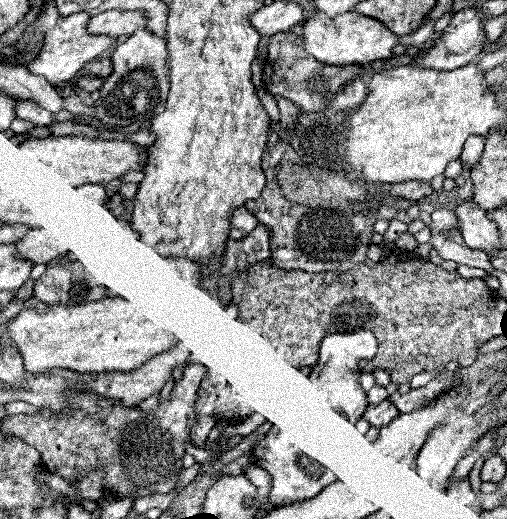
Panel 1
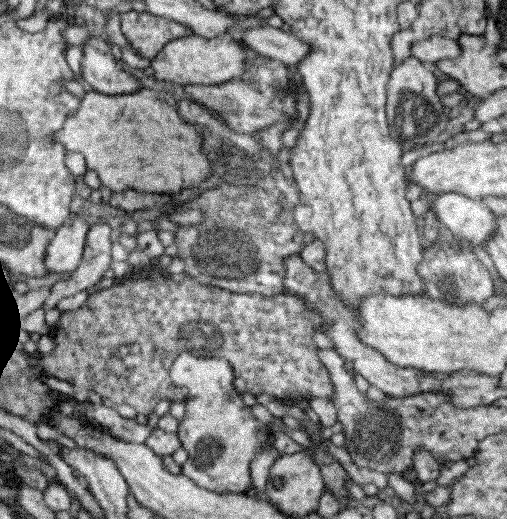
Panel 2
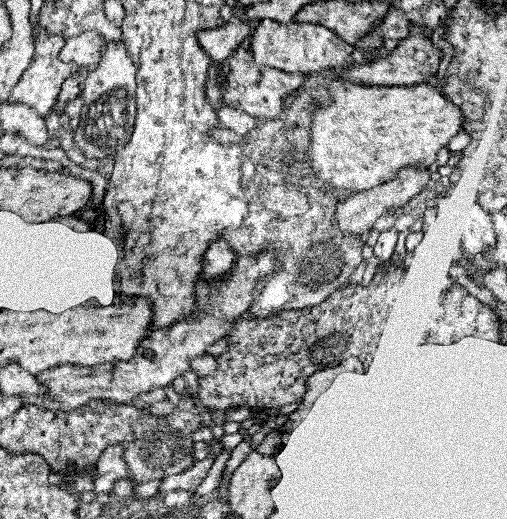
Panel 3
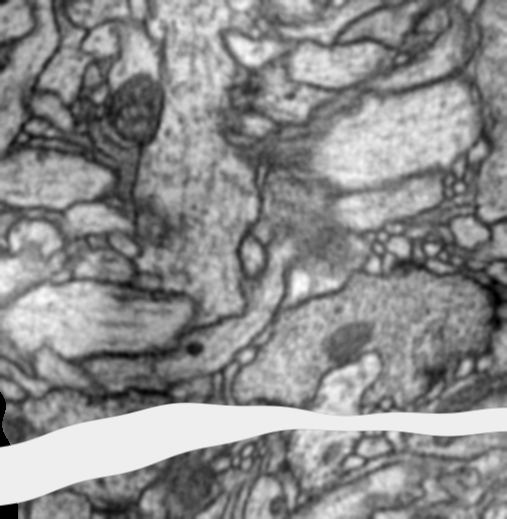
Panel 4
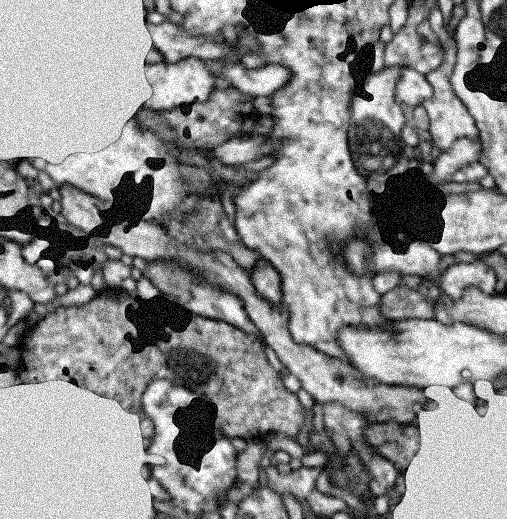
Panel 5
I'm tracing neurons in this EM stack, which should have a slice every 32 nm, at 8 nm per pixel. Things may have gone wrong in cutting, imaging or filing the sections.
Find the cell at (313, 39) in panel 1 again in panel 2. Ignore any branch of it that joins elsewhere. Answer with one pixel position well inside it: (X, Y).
(190, 60)

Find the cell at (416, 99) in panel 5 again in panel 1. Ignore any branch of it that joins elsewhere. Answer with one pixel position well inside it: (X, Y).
(126, 24)

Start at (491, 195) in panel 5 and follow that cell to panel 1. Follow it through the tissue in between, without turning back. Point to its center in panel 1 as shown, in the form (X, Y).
(61, 164)

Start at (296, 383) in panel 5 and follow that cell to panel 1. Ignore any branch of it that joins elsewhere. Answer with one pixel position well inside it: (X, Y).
(136, 453)

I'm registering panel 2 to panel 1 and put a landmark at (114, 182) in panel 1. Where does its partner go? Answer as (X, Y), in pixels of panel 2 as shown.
(429, 196)

